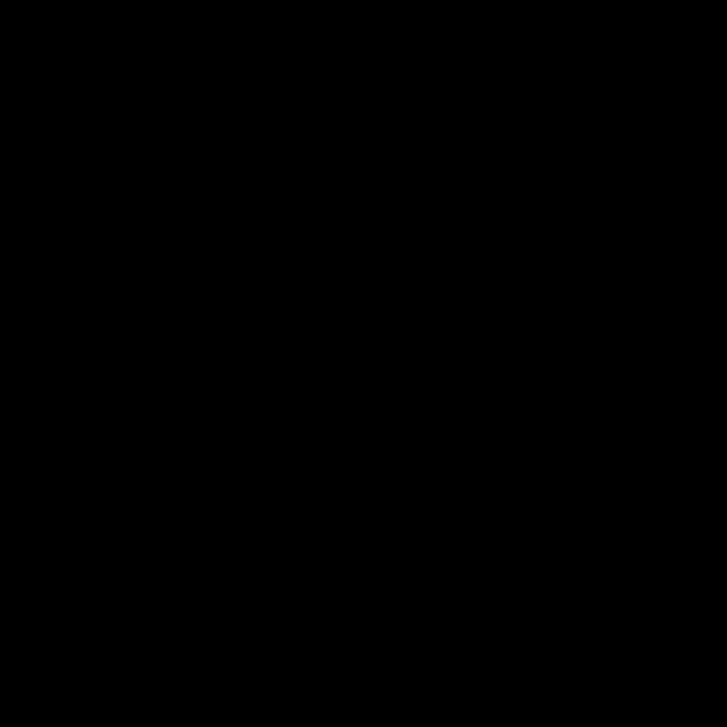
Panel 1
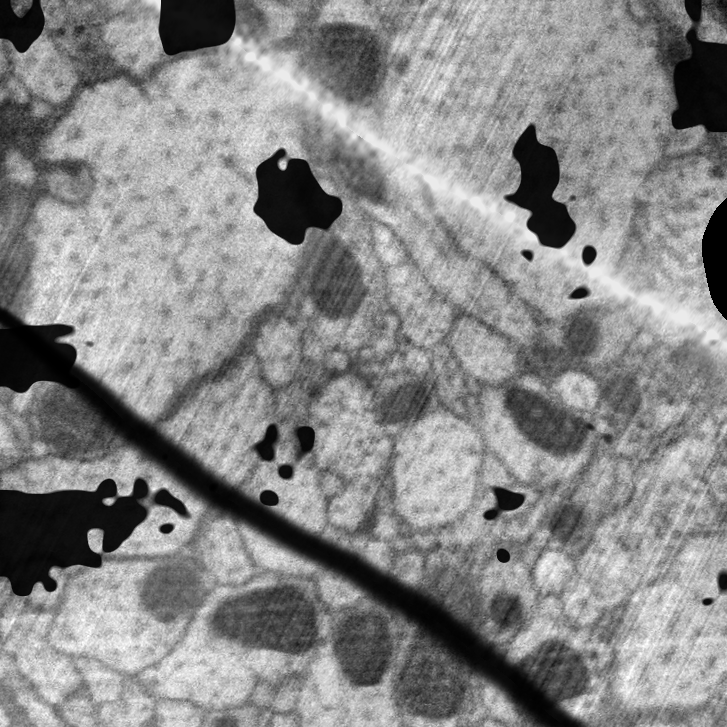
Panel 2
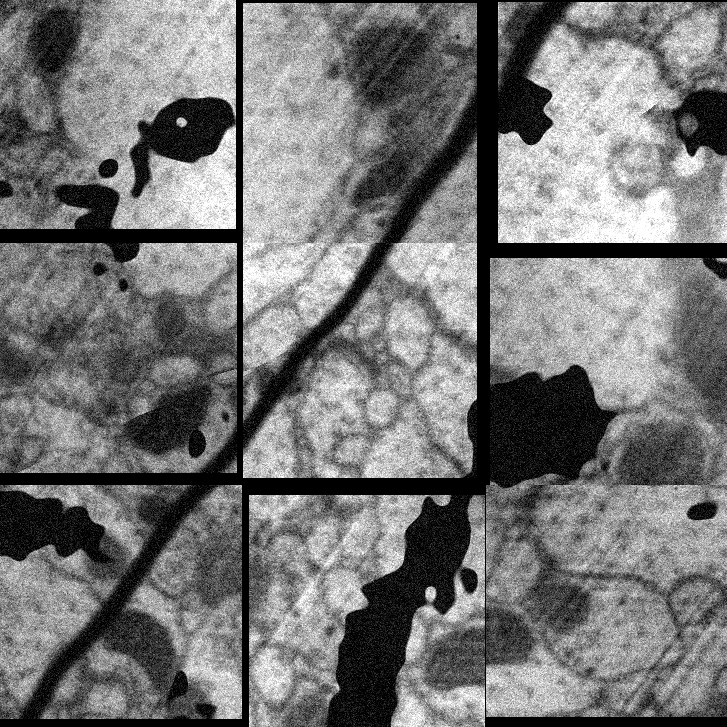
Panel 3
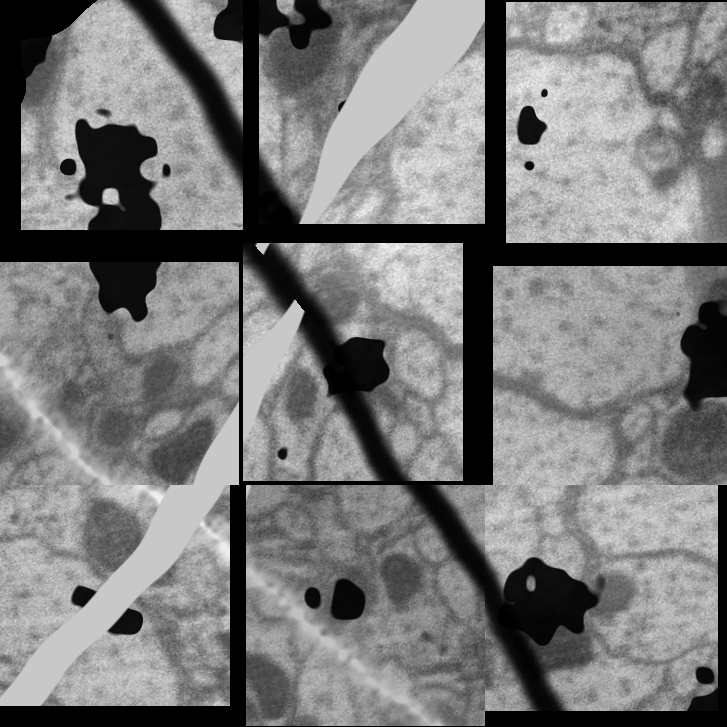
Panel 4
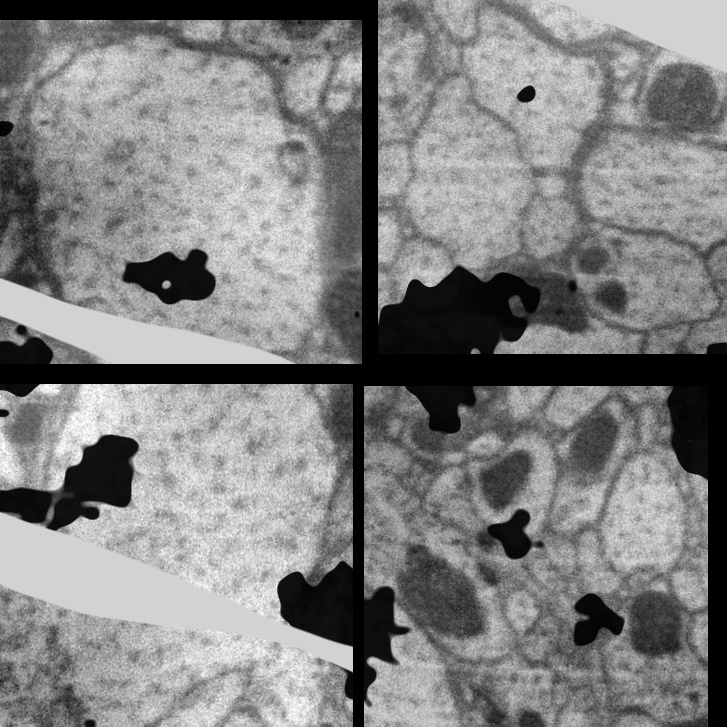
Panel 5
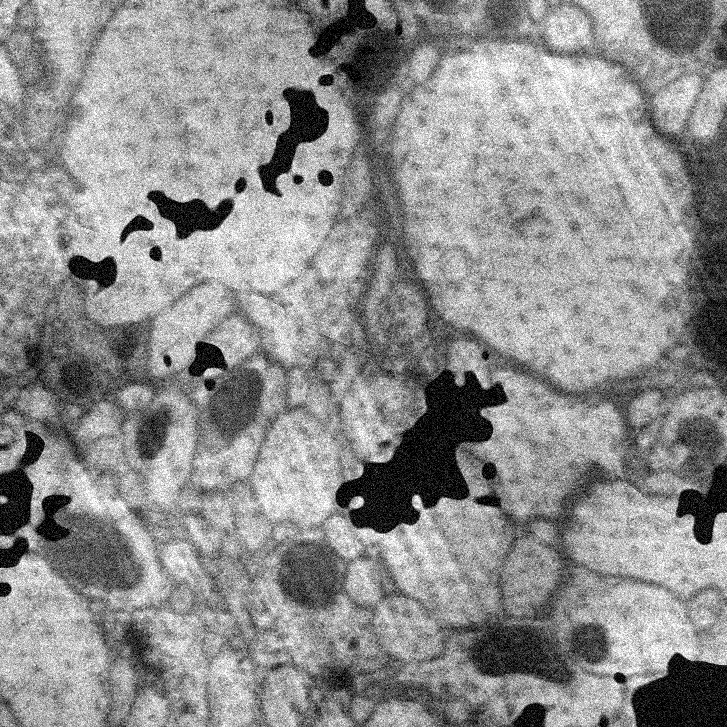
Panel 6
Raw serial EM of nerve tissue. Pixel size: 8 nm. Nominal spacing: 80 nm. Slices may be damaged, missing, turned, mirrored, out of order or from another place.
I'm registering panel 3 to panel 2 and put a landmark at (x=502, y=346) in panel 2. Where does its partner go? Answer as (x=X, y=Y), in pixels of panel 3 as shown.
(x=248, y=326)

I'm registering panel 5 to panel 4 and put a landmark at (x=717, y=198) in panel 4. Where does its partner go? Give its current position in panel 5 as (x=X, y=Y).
(x=344, y=210)

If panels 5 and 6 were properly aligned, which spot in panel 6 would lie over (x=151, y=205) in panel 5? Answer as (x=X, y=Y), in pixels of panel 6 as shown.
(x=525, y=215)

